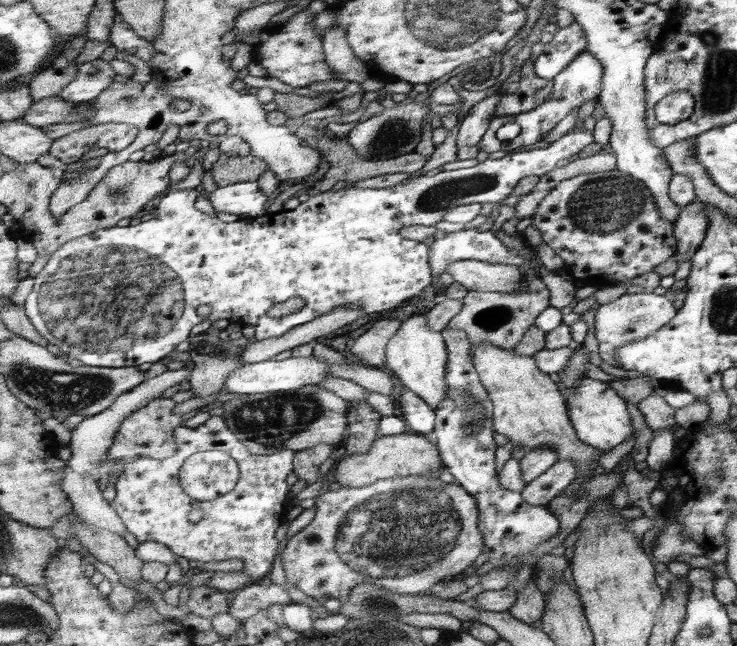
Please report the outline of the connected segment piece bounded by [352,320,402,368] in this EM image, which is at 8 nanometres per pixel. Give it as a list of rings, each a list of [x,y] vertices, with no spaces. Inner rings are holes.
[[[378,320],[368,332],[364,332],[352,347],[352,353],[358,362],[369,367],[386,364],[387,344],[399,330],[400,320]]]

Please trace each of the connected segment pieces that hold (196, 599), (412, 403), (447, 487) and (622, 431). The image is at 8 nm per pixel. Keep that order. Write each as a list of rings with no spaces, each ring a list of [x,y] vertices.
[[[206,585],[193,588],[187,611],[211,620],[221,612],[229,612],[232,594],[210,588]]]
[[[406,387],[400,388],[400,396],[396,402],[402,410],[399,416],[410,430],[432,435],[435,426],[435,409]]]
[[[406,476],[379,480],[362,488],[348,488],[347,485],[343,485],[338,490],[324,489],[316,496],[315,505],[316,515],[314,519],[296,535],[286,540],[282,553],[282,564],[287,582],[302,590],[304,594],[317,598],[321,603],[326,602],[329,598],[336,598],[344,602],[348,598],[350,589],[361,582],[383,586],[394,593],[428,594],[431,588],[442,579],[462,574],[462,570],[468,568],[482,554],[482,548],[484,548],[485,538],[479,528],[479,507],[475,496],[472,496],[472,493],[468,492],[460,483],[444,483],[438,476]]]
[[[585,376],[579,378],[573,386],[561,386],[570,409],[571,424],[575,426],[578,437],[584,444],[598,448],[599,452],[608,452],[633,436],[627,401],[607,383]]]

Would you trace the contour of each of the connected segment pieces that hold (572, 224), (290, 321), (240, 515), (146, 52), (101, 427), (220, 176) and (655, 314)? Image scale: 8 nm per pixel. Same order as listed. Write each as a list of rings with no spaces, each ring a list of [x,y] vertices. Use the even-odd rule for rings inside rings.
[[[596,172],[580,174],[560,182],[532,215],[531,226],[542,233],[544,243],[548,243],[564,261],[573,280],[578,280],[598,288],[624,283],[652,272],[658,264],[675,256],[678,241],[675,237],[675,225],[660,217],[652,195],[640,180],[626,172]]]
[[[579,122],[575,127],[570,129],[566,135],[560,140],[556,140],[549,144],[548,148],[534,148],[534,150],[526,150],[526,152],[516,152],[516,154],[507,154],[504,158],[488,158],[472,168],[460,168],[459,170],[444,170],[436,176],[418,176],[418,178],[409,178],[401,184],[390,186],[390,190],[383,191],[380,188],[358,188],[355,183],[343,183],[342,188],[338,190],[328,190],[324,193],[310,193],[310,198],[306,202],[302,202],[295,210],[282,210],[275,214],[266,213],[262,216],[258,215],[256,218],[238,219],[236,222],[222,222],[217,216],[210,216],[204,214],[195,207],[196,191],[194,189],[177,190],[173,188],[168,194],[162,197],[160,204],[155,209],[155,216],[152,220],[140,222],[138,226],[116,226],[114,232],[112,228],[102,228],[90,236],[82,236],[80,240],[72,240],[72,242],[64,243],[62,248],[54,251],[54,256],[49,258],[42,271],[34,278],[34,289],[24,302],[24,312],[30,319],[30,322],[36,327],[36,330],[46,338],[50,344],[56,344],[60,348],[62,354],[73,359],[77,358],[86,366],[108,367],[108,368],[122,368],[125,366],[137,366],[144,364],[144,362],[159,362],[162,358],[170,360],[168,354],[176,350],[177,346],[186,341],[190,330],[204,322],[204,320],[211,320],[218,324],[225,325],[229,328],[239,328],[244,325],[252,326],[254,328],[254,338],[257,341],[262,341],[271,338],[278,338],[286,334],[293,328],[299,327],[301,324],[318,319],[319,316],[330,314],[336,307],[343,307],[344,305],[358,305],[362,312],[372,314],[372,312],[382,312],[382,310],[390,310],[390,308],[398,308],[402,302],[410,300],[410,298],[418,296],[422,290],[433,283],[433,270],[428,266],[428,262],[416,262],[416,252],[414,250],[414,242],[402,246],[400,244],[400,252],[398,252],[398,244],[394,242],[402,242],[402,238],[398,238],[398,230],[402,226],[435,226],[436,223],[443,220],[442,215],[446,214],[448,210],[458,208],[463,205],[478,204],[496,204],[502,203],[508,195],[512,194],[512,190],[516,188],[516,184],[526,178],[526,176],[538,176],[539,178],[550,174],[558,167],[558,162],[562,159],[569,159],[571,156],[578,154],[582,149],[594,142],[594,135],[584,131],[583,122]],[[300,297],[305,300],[305,305],[296,312],[283,316],[282,318],[270,318],[267,312],[271,306],[281,302],[286,302],[290,298]],[[203,304],[209,305],[212,310],[208,317],[201,316],[196,313],[196,308]]]
[[[222,415],[209,417],[197,428],[176,427],[174,439],[174,456],[163,460],[137,456],[123,466],[115,485],[116,496],[110,506],[120,515],[127,531],[134,534],[139,542],[159,542],[189,561],[212,562],[239,558],[244,560],[242,571],[259,582],[272,568],[272,560],[281,543],[276,538],[276,530],[284,520],[288,504],[286,476],[294,471],[294,451],[284,449],[271,455],[251,453],[247,445],[232,432]],[[217,449],[229,452],[239,464],[239,481],[224,496],[210,501],[194,500],[183,491],[179,469],[192,453]],[[196,508],[201,508],[203,512],[197,524],[188,521],[188,513]]]
[[[119,17],[112,23],[110,40],[118,51],[138,56],[142,62],[151,62],[155,52],[149,40],[138,36],[130,25]]]
[[[194,365],[177,370],[170,369],[156,377],[147,377],[138,386],[117,396],[116,400],[102,412],[84,417],[84,420],[71,431],[69,441],[71,455],[67,460],[67,468],[78,474],[97,473],[99,470],[99,462],[107,455],[110,445],[114,442],[116,433],[118,433],[118,429],[120,429],[120,425],[122,425],[125,418],[128,418],[133,412],[136,412],[139,408],[146,406],[149,402],[158,398],[168,387],[180,384],[186,378],[189,379],[193,368]]]
[[[222,153],[209,172],[218,187],[226,187],[237,183],[257,182],[267,170],[267,162],[252,154],[228,157]]]
[[[648,291],[641,294],[627,294],[616,300],[600,305],[596,309],[594,334],[599,341],[599,355],[604,362],[611,364],[612,368],[617,366],[615,354],[617,348],[631,343],[633,340],[642,340],[663,326],[666,326],[675,318],[678,308],[674,308],[672,300],[658,296]]]

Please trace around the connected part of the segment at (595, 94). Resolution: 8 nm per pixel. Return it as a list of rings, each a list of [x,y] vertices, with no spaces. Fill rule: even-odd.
[[[587,48],[581,53],[578,53],[570,64],[567,64],[561,73],[558,73],[551,81],[552,87],[545,95],[543,103],[531,110],[530,112],[523,112],[519,115],[504,115],[500,118],[494,118],[490,121],[488,130],[482,137],[482,147],[479,150],[486,153],[494,153],[498,151],[512,152],[515,150],[522,150],[525,146],[532,146],[535,142],[542,141],[544,135],[550,132],[562,118],[566,118],[572,110],[576,110],[588,100],[599,100],[600,91],[603,88],[603,64],[592,53],[588,52]],[[506,122],[516,122],[520,126],[520,132],[514,140],[498,140],[496,131],[500,126]]]

